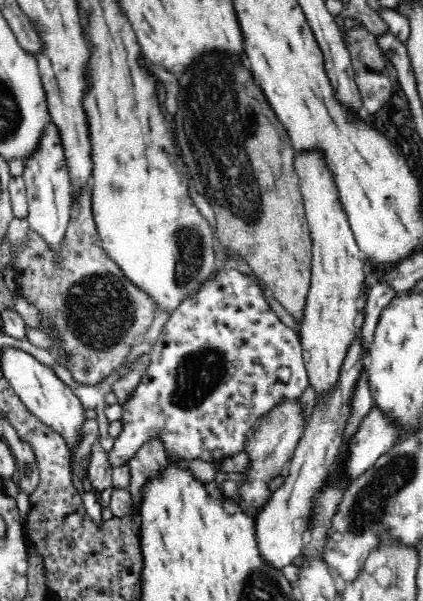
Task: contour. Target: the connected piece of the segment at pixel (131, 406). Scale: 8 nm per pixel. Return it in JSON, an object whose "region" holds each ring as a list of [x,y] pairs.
{"region":[[[227,265],[224,270],[217,271],[216,276],[212,280],[206,280],[204,284],[200,284],[196,294],[190,296],[190,298],[186,297],[180,303],[180,306],[174,310],[170,318],[164,322],[158,340],[150,348],[150,352],[148,352],[148,366],[146,366],[141,374],[136,388],[123,404],[122,430],[115,438],[112,450],[108,452],[110,461],[112,461],[112,468],[124,466],[134,456],[134,453],[139,448],[142,448],[142,445],[146,444],[148,440],[154,440],[154,438],[162,443],[171,462],[188,462],[195,458],[200,458],[204,462],[220,461],[224,457],[243,452],[243,440],[251,432],[251,426],[258,422],[273,406],[282,402],[283,398],[298,399],[304,394],[304,391],[310,385],[310,381],[308,369],[306,369],[304,362],[300,336],[277,319],[273,310],[263,299],[262,291],[258,287],[256,279],[256,276],[254,279],[246,277],[240,274],[234,266]]]}

